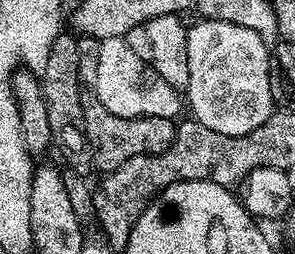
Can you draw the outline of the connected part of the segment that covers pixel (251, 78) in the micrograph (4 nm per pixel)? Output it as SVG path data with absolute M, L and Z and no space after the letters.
M196 20L188 26L186 56L190 68L186 106L192 109L195 121L214 132L222 132L222 136L242 136L254 132L254 128L272 117L270 46L258 32L226 20Z

